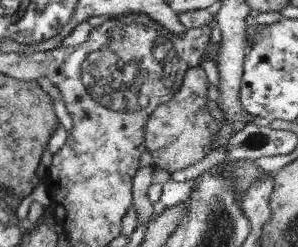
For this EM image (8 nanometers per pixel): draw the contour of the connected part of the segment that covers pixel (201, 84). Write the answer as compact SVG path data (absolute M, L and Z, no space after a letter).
M199 65L188 68L181 77L181 84L170 100L161 102L146 119L144 127L145 150L152 157L153 166L172 174L200 162L212 150L219 124L206 108L208 80Z

